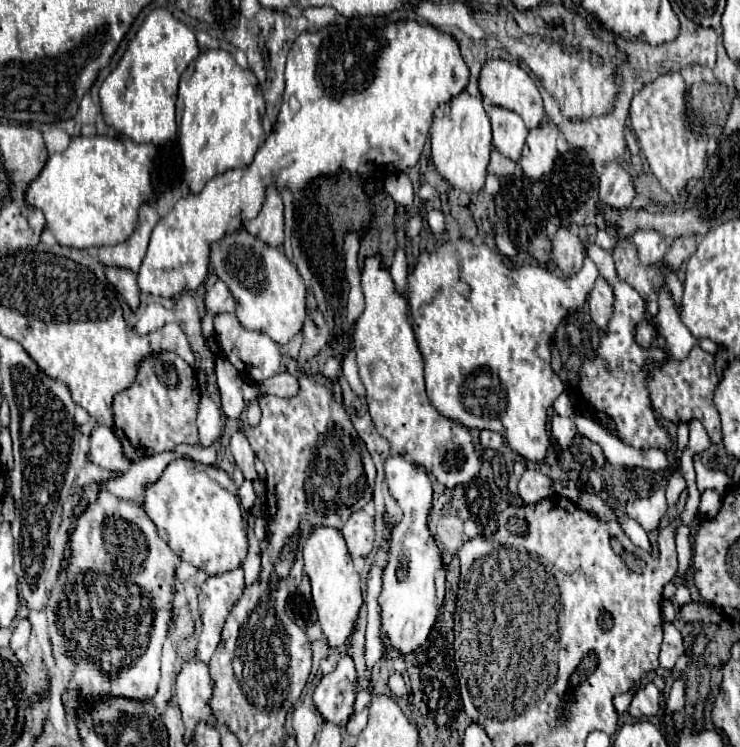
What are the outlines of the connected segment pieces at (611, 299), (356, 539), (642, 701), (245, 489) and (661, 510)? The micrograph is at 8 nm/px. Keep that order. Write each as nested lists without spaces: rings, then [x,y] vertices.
[[[597,277],[593,291],[589,295],[589,313],[591,313],[591,321],[595,329],[601,335],[607,333],[607,325],[613,313],[613,303],[615,303],[615,295],[613,295],[611,285],[607,283],[605,277]]]
[[[357,511],[349,517],[347,525],[341,529],[341,535],[345,537],[349,555],[355,557],[367,557],[375,547],[375,531],[373,531],[373,519],[365,511]]]
[[[647,683],[631,701],[629,713],[635,719],[649,719],[659,711],[659,691],[653,683]]]
[[[245,481],[239,487],[239,499],[241,499],[241,505],[245,509],[251,509],[253,507],[253,503],[255,503],[255,491],[253,491],[253,483],[251,481]]]
[[[664,478],[659,487],[649,495],[649,497],[641,497],[637,501],[627,501],[627,503],[621,503],[623,511],[627,515],[631,515],[645,531],[653,531],[659,527],[659,521],[661,517],[665,515],[667,511],[666,501],[666,487],[667,480]]]

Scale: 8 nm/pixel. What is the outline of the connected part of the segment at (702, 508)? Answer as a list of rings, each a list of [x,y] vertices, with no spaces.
[[[706,490],[701,495],[701,503],[699,503],[699,515],[701,517],[715,517],[715,513],[719,513],[723,498],[713,490]]]

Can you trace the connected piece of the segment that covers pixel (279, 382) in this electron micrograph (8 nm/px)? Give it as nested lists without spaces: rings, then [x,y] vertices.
[[[283,371],[283,373],[277,373],[277,375],[269,377],[267,381],[263,381],[259,385],[259,391],[263,395],[271,393],[271,395],[277,395],[277,397],[291,397],[291,395],[297,393],[297,387],[299,387],[297,379],[293,375],[289,375],[287,371]]]

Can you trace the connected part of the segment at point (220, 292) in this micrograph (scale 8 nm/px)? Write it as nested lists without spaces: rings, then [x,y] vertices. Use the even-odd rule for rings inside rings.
[[[215,281],[211,291],[205,295],[205,307],[207,311],[211,311],[213,315],[223,313],[223,311],[233,311],[235,309],[235,301],[231,297],[231,291],[227,289],[227,285],[223,281]]]

